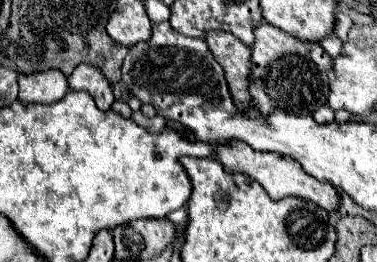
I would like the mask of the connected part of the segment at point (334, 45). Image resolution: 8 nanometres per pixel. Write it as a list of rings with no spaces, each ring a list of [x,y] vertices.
[[[327,36],[325,40],[321,40],[321,44],[331,58],[337,58],[341,54],[341,40],[337,36]]]

